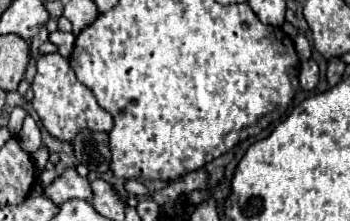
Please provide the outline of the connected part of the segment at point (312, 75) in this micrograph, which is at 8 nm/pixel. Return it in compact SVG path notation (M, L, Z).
M313 59L301 63L299 81L301 81L301 87L305 91L313 91L317 87L317 83L319 83L319 67L317 67L317 63Z

